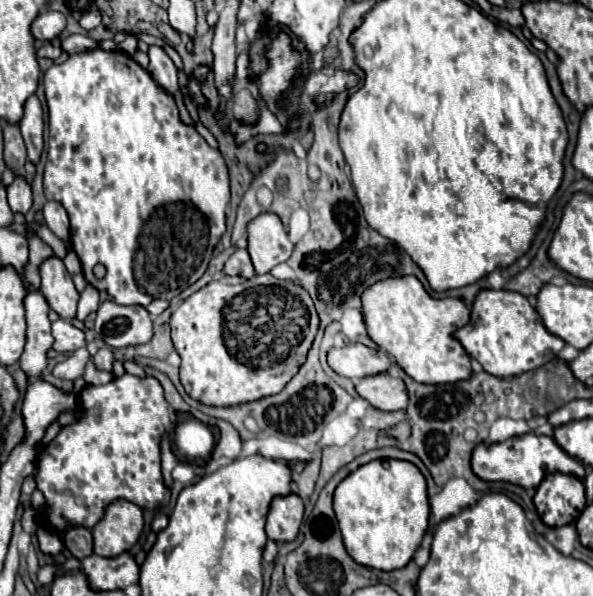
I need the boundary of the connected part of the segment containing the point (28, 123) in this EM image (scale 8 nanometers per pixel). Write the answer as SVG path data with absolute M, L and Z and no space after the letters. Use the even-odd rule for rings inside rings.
M31 96L25 102L25 114L19 122L19 128L27 146L29 160L33 164L39 164L41 150L43 150L43 112L41 112L41 104L37 96Z

